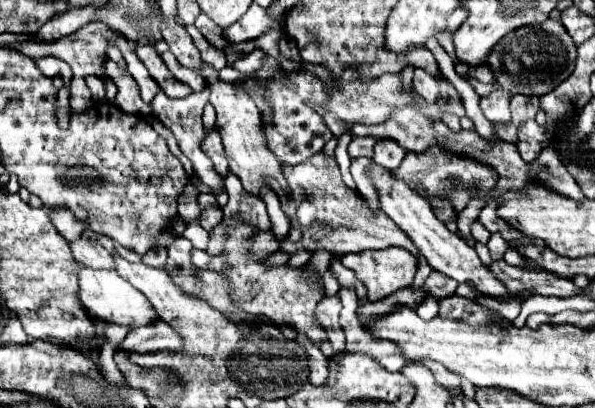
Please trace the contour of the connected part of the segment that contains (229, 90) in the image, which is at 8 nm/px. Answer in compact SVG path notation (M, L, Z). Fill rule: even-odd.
M204 65L202 77L210 85L210 103L216 109L216 125L220 127L220 133L222 133L222 141L224 141L228 163L230 163L230 173L234 173L242 181L246 193L250 193L254 197L260 197L262 187L266 187L264 175L274 177L280 185L284 185L284 175L280 171L280 163L264 147L264 137L260 131L260 127L262 127L260 109L256 107L256 103L246 93L236 89L234 83L222 83L218 79L218 73L210 65Z

